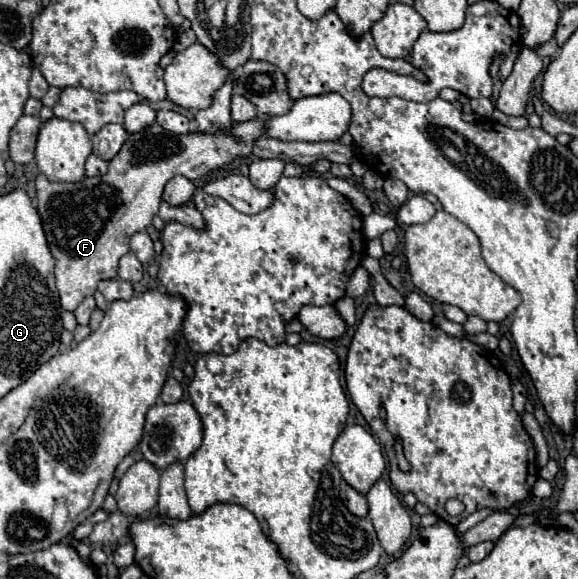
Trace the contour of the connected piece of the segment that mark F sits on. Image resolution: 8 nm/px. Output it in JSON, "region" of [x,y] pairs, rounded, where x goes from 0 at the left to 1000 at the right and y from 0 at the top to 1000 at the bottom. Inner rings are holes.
{"region":[[[455,204],[431,207],[424,214],[403,214],[403,235],[396,235],[389,228],[382,228],[375,235],[362,235],[362,231],[348,231],[348,228],[306,235],[306,231],[285,228],[275,214],[265,214],[254,225],[227,231],[216,242],[206,266],[189,280],[189,297],[175,307],[147,307],[144,318],[140,314],[116,318],[116,314],[88,314],[88,311],[81,311],[81,304],[67,301],[61,311],[64,345],[67,345],[64,363],[74,380],[74,397],[81,408],[85,432],[99,453],[95,484],[99,484],[99,501],[106,511],[106,528],[112,535],[130,535],[133,525],[147,511],[161,511],[171,484],[202,477],[206,446],[223,435],[223,411],[234,401],[244,401],[261,387],[265,373],[275,363],[282,321],[289,318],[289,311],[296,311],[303,301],[317,301],[327,311],[341,311],[341,307],[351,307],[355,301],[382,290],[386,283],[396,283],[410,269],[427,273],[431,242],[441,242],[445,235],[455,231],[452,207]]]}

